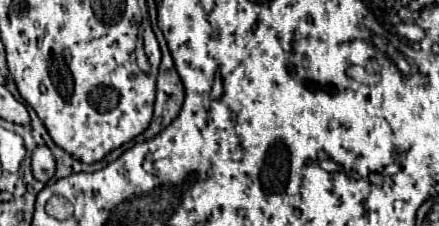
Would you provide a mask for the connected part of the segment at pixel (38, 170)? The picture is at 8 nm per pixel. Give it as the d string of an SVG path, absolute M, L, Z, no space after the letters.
M36 147L32 153L32 173L40 183L48 183L54 177L56 163L48 147Z

